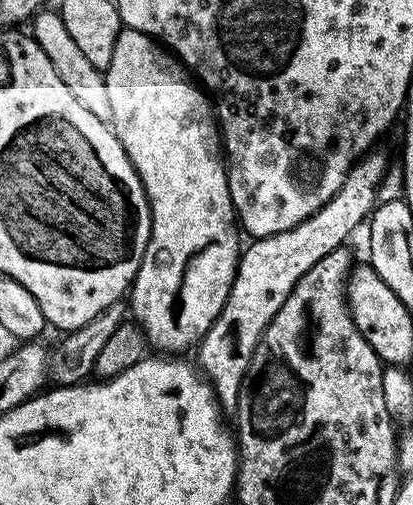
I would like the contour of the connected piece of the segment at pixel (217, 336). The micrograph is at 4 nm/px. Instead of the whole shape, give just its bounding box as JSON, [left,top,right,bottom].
[198,151,390,381]

